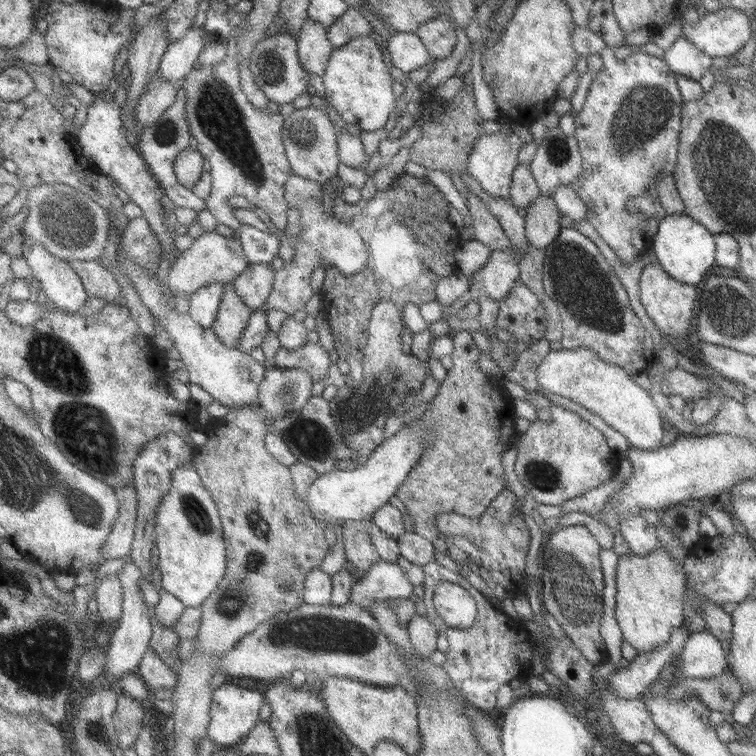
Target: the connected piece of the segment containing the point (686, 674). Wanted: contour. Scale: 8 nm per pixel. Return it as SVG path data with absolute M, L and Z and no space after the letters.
M704 630L692 632L685 639L673 672L679 671L683 679L705 679L721 674L726 667L727 656L719 640Z

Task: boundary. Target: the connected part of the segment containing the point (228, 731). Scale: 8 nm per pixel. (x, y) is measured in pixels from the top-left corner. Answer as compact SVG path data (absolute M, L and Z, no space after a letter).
M223 684L214 691L208 738L221 747L241 745L245 738L258 726L259 710L263 706L263 692L248 690L233 684Z

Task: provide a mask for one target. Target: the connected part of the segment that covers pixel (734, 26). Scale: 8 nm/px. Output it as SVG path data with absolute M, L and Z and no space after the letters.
M723 8L705 13L695 24L682 24L681 35L711 58L731 57L742 49L751 33L749 17L739 10Z

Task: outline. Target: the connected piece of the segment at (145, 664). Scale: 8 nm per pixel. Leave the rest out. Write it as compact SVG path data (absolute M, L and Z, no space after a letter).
M153 648L144 654L136 674L143 678L146 688L151 692L159 688L175 690L178 685L176 668L172 669L165 663Z

